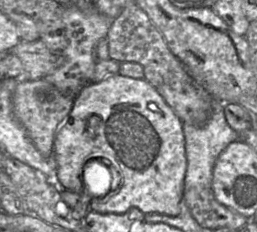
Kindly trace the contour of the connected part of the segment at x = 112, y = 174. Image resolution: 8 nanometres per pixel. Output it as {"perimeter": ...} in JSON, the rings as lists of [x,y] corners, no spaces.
{"perimeter":[[[91,159],[83,168],[83,192],[91,197],[103,197],[118,186],[118,174],[107,160]]]}

